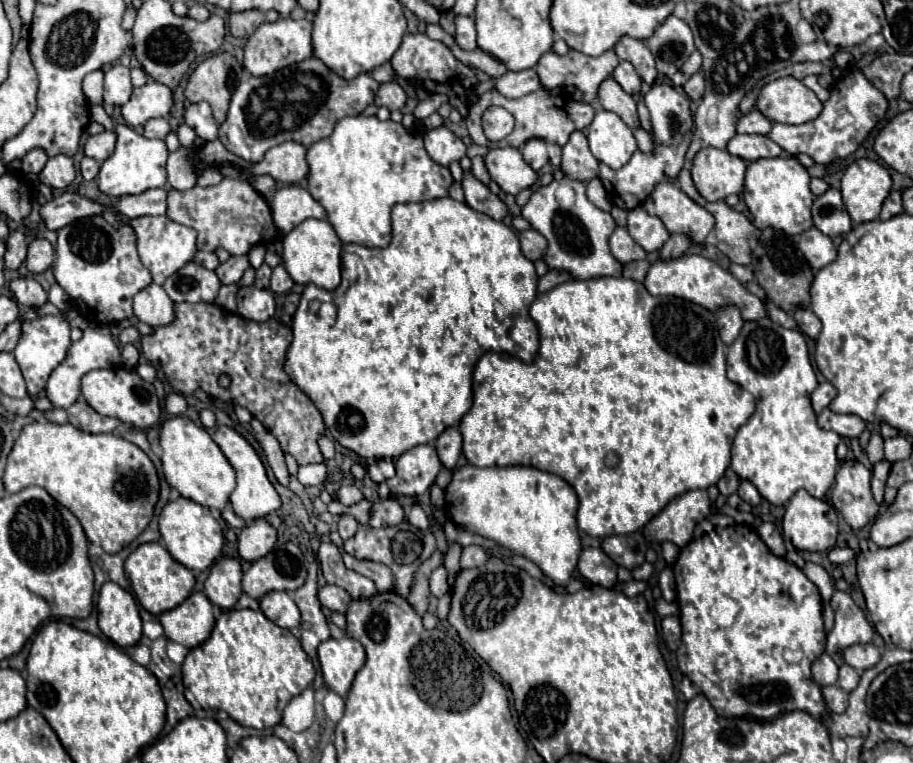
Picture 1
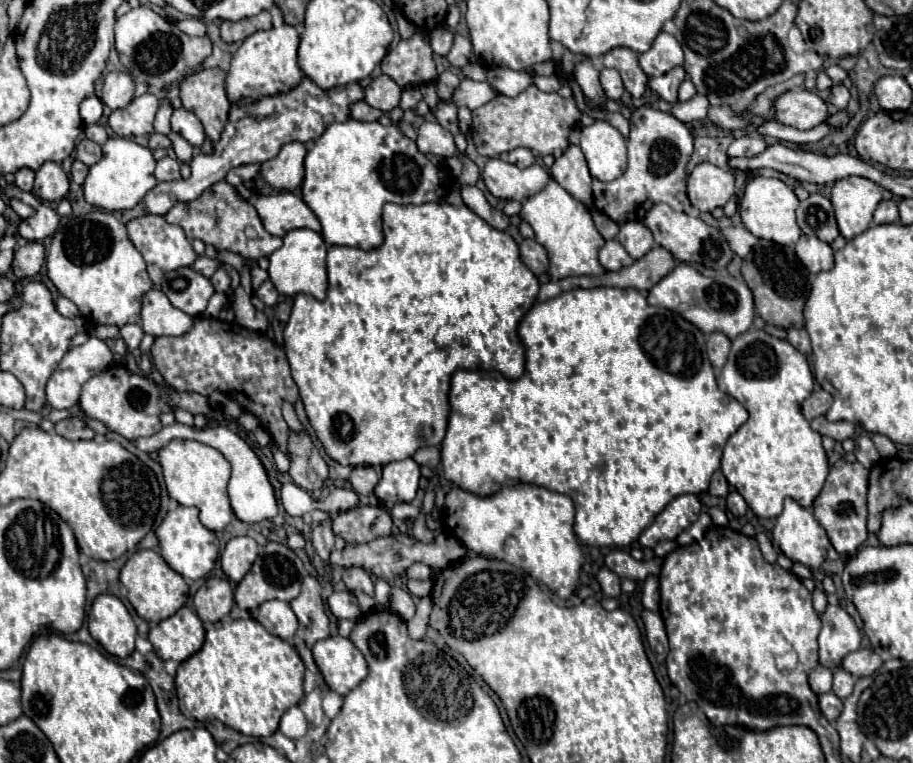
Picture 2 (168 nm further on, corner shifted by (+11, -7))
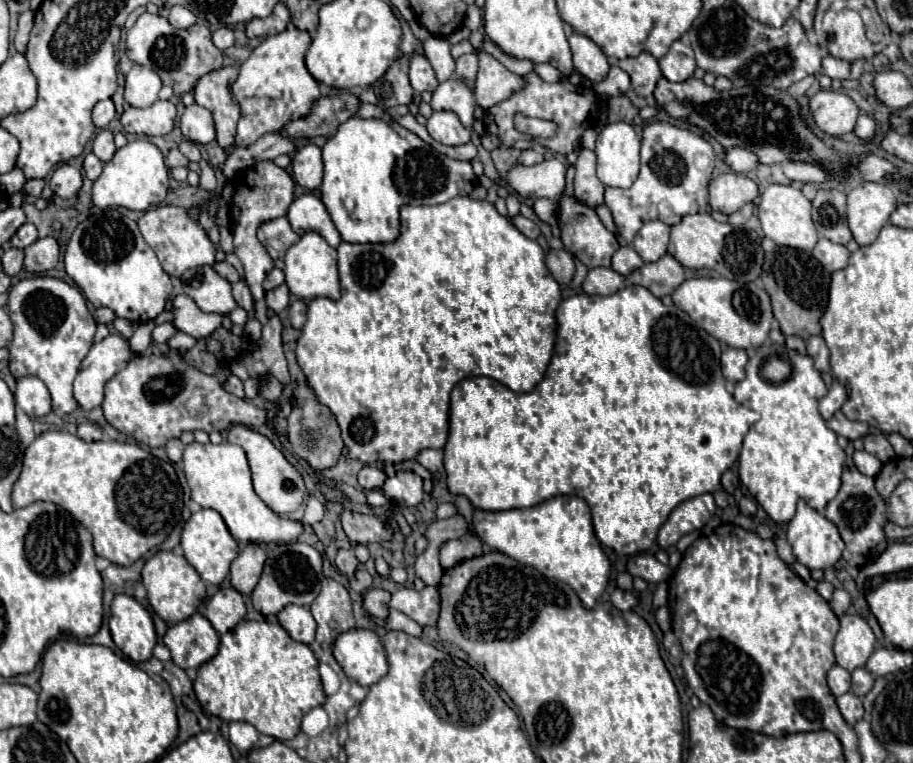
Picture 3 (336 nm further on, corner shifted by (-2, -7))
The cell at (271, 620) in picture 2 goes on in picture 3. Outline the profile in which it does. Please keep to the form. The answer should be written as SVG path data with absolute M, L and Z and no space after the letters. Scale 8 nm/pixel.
M287 605L279 615L279 623L283 629L301 643L313 643L315 639L315 619L309 611L309 607L299 607L299 605Z

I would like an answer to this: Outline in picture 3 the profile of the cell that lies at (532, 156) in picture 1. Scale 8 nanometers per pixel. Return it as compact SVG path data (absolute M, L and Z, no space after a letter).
M527 149L527 151L521 151L519 157L517 157L517 163L519 165L535 165L535 163L541 163L543 161L543 155L533 151L533 149Z

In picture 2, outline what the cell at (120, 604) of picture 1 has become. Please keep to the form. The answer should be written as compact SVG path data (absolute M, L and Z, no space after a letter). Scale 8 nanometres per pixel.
M102 593L94 599L88 615L88 629L92 639L114 657L128 657L134 651L136 625L116 595Z

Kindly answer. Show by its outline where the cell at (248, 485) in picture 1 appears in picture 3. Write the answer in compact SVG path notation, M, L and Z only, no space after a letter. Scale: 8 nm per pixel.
M233 425L229 429L229 433L227 433L227 441L245 449L247 459L249 459L249 467L251 467L251 473L253 473L255 493L267 505L271 505L271 509L275 509L275 513L287 515L287 513L301 507L301 503L305 501L305 495L307 495L303 475L283 457L283 453L271 443L269 437L265 437L263 433L253 431L253 429L245 427L245 425Z

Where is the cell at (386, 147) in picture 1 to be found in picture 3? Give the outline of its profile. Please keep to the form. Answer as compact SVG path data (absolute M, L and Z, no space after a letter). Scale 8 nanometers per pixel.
M349 117L339 125L333 137L323 145L325 177L321 185L321 199L347 243L389 243L399 237L399 207L409 205L439 205L457 195L469 195L477 185L477 177L469 161L451 159L429 143L419 139L397 121Z

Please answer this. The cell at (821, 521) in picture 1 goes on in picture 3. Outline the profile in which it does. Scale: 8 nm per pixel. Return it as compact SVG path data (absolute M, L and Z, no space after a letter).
M803 499L797 501L797 513L789 521L787 541L789 541L797 561L803 563L807 569L827 569L827 567L833 567L841 559L841 553L843 553L843 547L845 547L837 527L827 517L823 517L821 513L811 509Z

